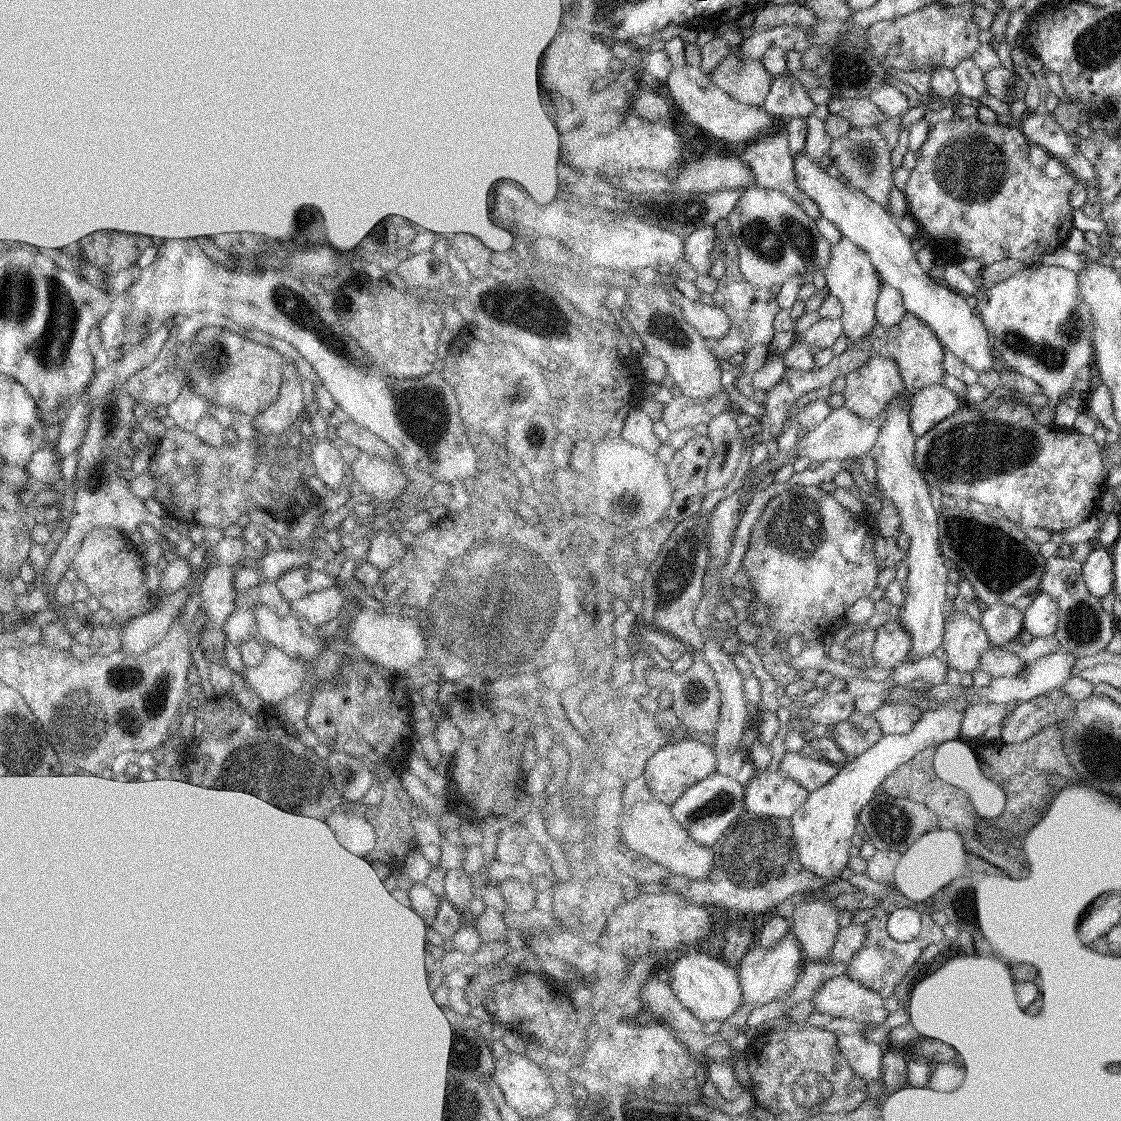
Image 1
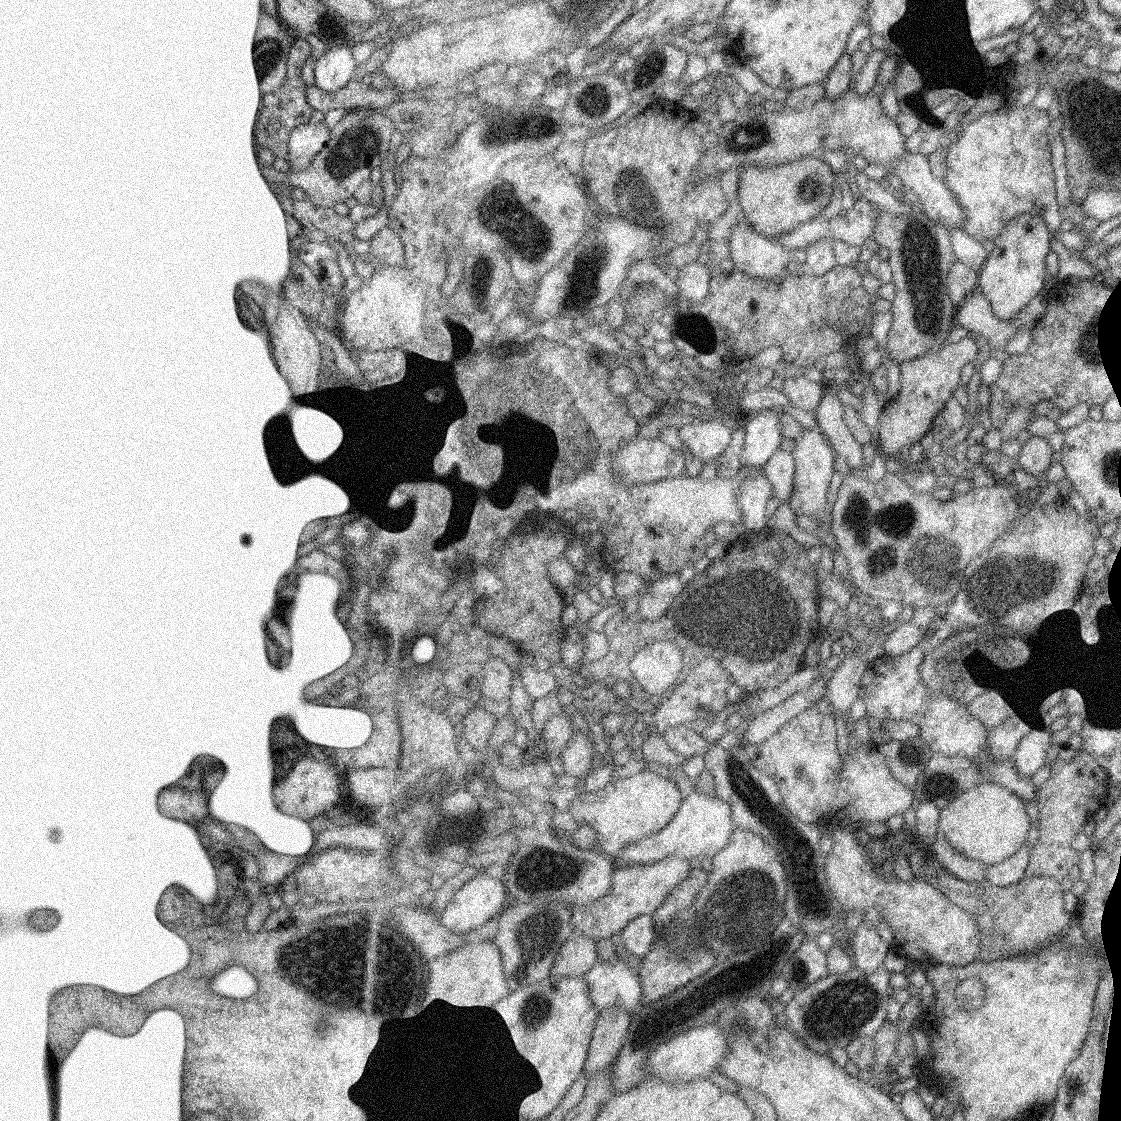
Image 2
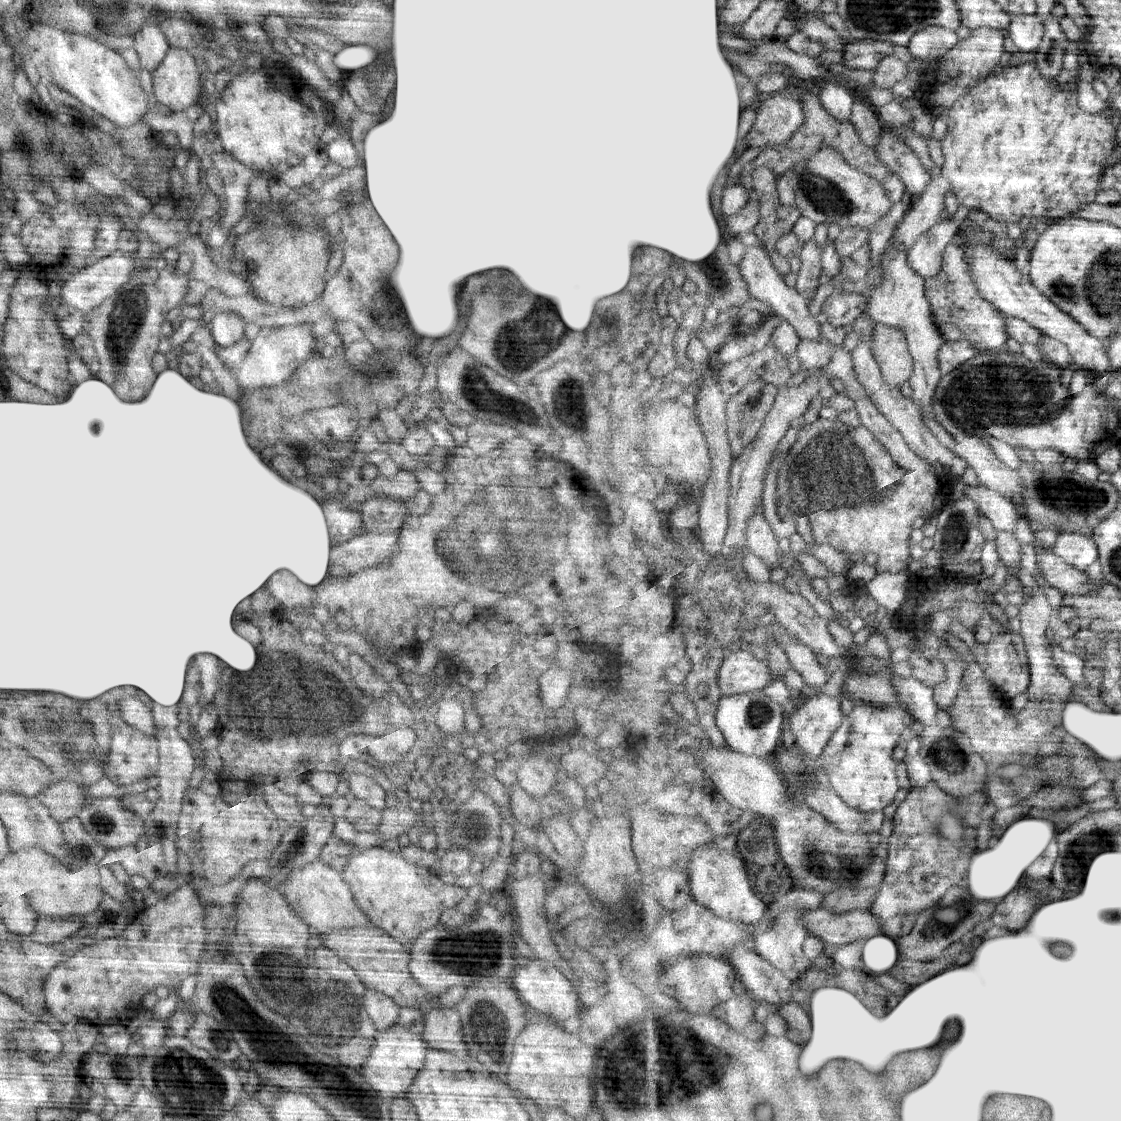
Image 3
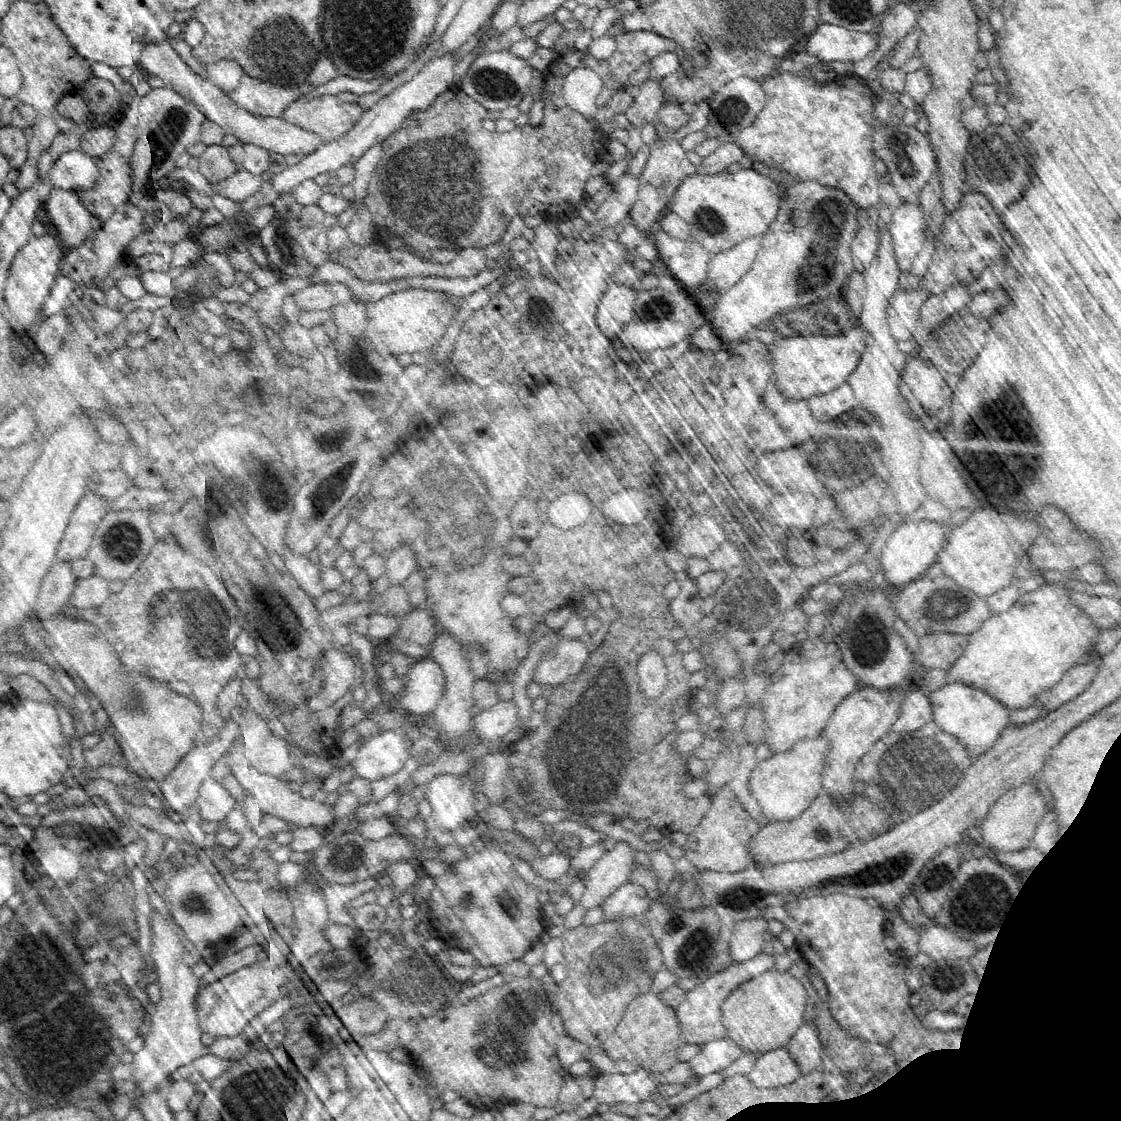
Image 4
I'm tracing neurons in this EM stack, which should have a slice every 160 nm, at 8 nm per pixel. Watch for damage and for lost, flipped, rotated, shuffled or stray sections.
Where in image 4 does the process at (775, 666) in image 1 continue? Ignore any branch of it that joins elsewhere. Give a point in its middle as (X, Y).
(444, 181)

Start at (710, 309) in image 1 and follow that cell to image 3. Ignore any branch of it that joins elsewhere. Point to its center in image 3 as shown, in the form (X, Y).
(766, 283)

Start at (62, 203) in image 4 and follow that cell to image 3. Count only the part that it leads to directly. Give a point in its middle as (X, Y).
(777, 120)

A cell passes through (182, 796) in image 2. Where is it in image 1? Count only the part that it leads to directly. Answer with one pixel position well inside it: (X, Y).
(840, 997)

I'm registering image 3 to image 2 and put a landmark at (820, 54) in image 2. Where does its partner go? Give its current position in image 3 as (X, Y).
(248, 136)

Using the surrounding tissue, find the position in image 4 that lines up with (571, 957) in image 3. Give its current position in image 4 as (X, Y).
(889, 516)

